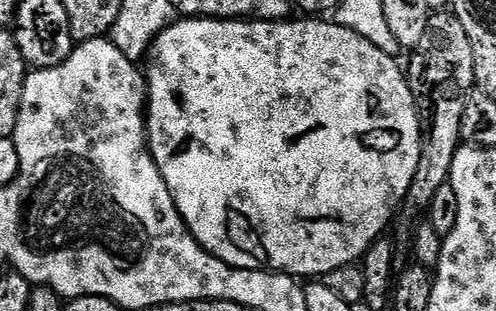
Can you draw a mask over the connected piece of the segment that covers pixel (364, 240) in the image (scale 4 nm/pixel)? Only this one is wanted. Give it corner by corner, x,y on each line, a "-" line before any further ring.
184,17
179,21
181,23
169,22
164,30
152,40
150,52
152,51
153,67
146,71
146,126
148,128
148,146
152,149
158,169
174,197
174,205
178,213
184,218
184,224
187,225
189,233
204,246
214,257
218,257
226,265
246,269
247,271
275,271
293,277
300,275
312,275
308,277
328,277
331,271
340,271
347,263
363,260
364,255
371,249
372,244
385,234
384,226
393,222
398,208
408,195
410,185
414,181
414,173
418,169
418,161
422,153
423,135
420,133
420,114
416,108
416,102
412,96
412,90
408,84
408,76
396,64
397,60
388,55
378,45
366,41
358,33
340,26
335,21
323,23
320,17
300,17
304,19
293,18
291,21
249,21
247,19
210,19
207,17

